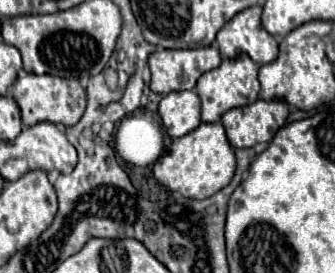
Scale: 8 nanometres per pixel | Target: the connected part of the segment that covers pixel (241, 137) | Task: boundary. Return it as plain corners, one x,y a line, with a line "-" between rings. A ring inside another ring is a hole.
258,99
252,105
226,111
222,125
232,147
254,147
256,143
270,143
286,119
288,105
284,101

